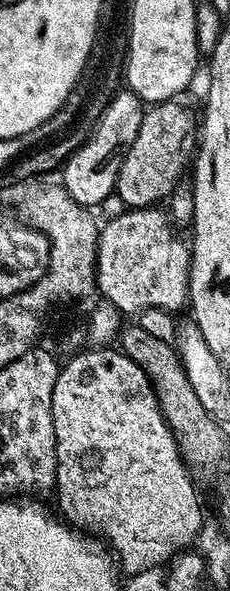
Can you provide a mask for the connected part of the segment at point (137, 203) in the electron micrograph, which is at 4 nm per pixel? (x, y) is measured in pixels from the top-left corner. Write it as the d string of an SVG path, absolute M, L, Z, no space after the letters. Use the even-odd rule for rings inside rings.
M180 101L154 103L145 110L142 125L138 128L138 137L134 137L134 145L126 153L122 161L122 169L118 169L115 195L124 202L125 208L139 209L154 207L161 201L167 200L181 186L180 178L185 178L190 164L198 150L198 119L191 115Z

